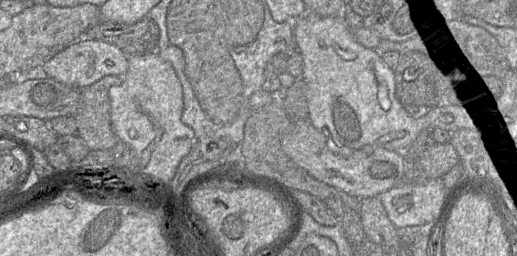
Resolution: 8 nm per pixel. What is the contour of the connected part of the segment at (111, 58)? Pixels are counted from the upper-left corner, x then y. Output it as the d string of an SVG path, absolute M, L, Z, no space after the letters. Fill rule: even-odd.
M83 36L47 59L43 64L43 69L49 78L71 87L83 89L105 76L125 74L128 70L128 59L119 47Z

